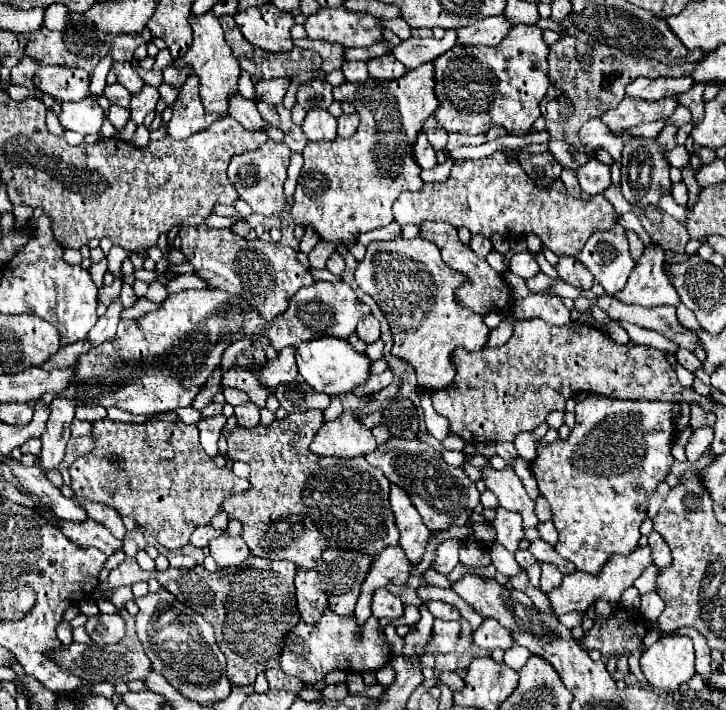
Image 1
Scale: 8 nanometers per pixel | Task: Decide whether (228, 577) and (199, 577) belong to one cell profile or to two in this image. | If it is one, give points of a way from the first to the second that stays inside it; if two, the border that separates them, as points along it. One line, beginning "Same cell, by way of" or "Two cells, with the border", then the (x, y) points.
Same cell, by way of (215, 585)

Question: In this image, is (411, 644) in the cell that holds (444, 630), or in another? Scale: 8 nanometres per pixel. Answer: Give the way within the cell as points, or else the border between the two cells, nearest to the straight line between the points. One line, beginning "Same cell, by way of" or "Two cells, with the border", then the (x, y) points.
Two cells, with the border (418, 654), (418, 650), (423, 650), (427, 646), (429, 640), (431, 639), (432, 629), (434, 626), (434, 621), (436, 619)

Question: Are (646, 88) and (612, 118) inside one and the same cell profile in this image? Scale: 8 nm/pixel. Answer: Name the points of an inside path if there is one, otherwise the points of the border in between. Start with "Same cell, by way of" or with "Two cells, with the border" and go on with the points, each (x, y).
Two cells, with the border (625, 96), (634, 99), (641, 99), (654, 102), (666, 98), (667, 96), (676, 94)

